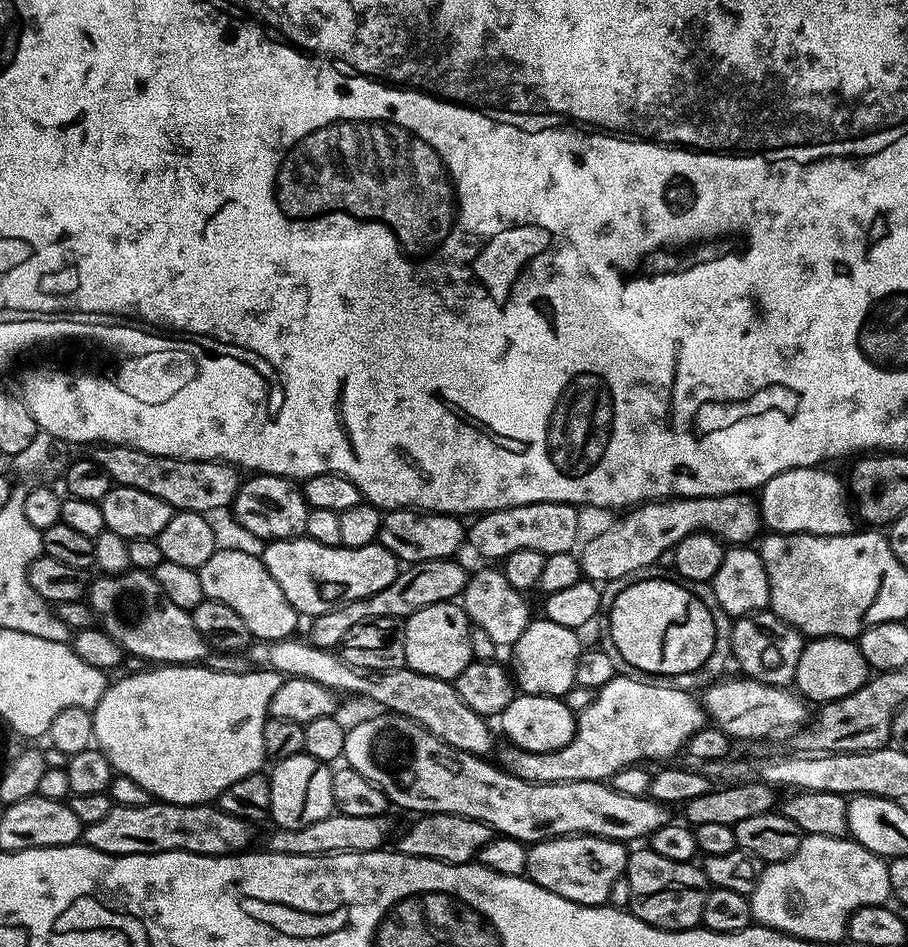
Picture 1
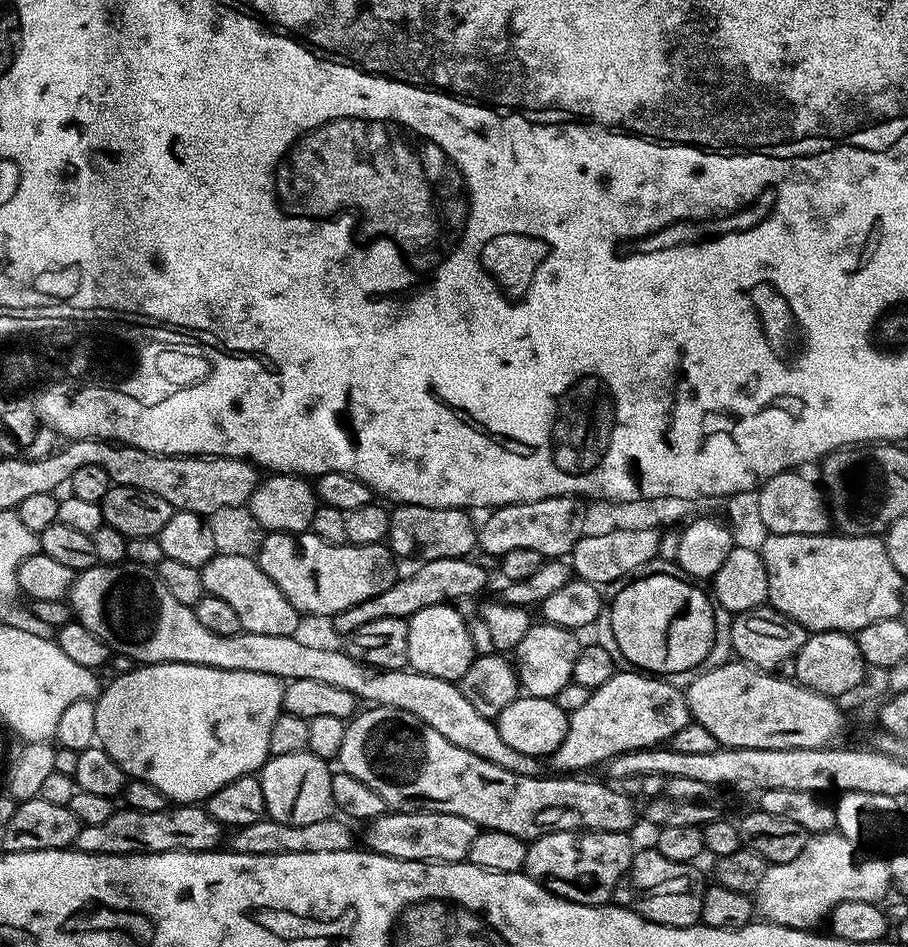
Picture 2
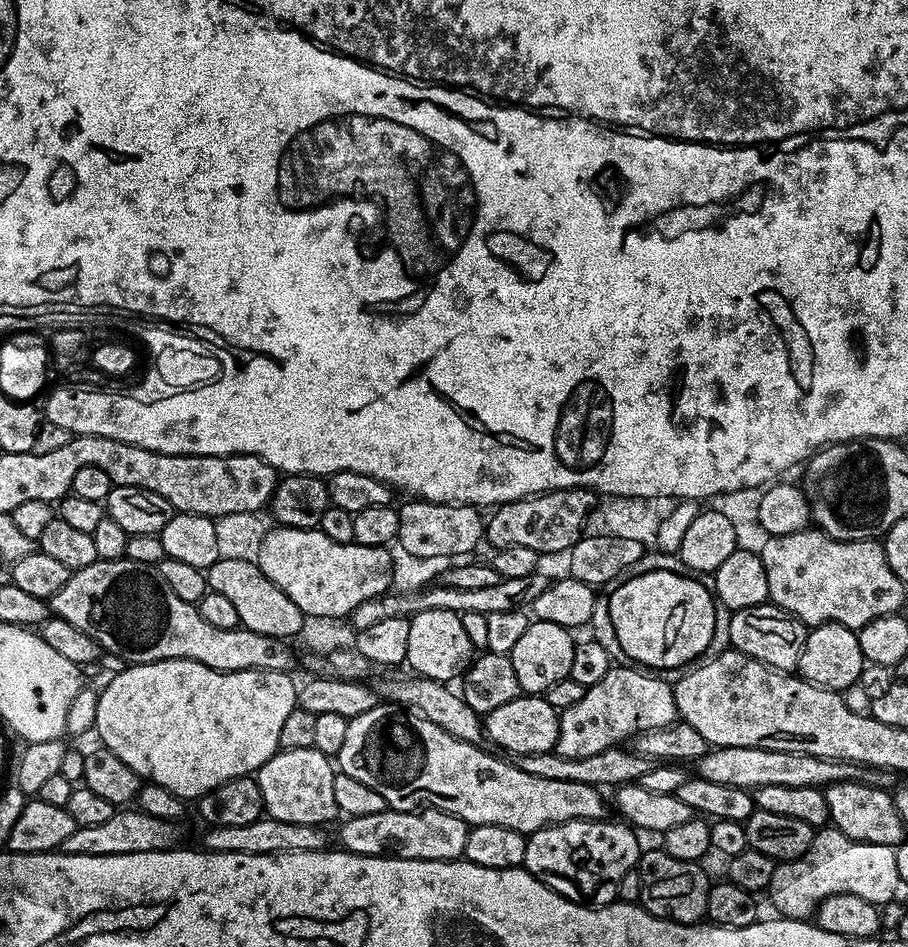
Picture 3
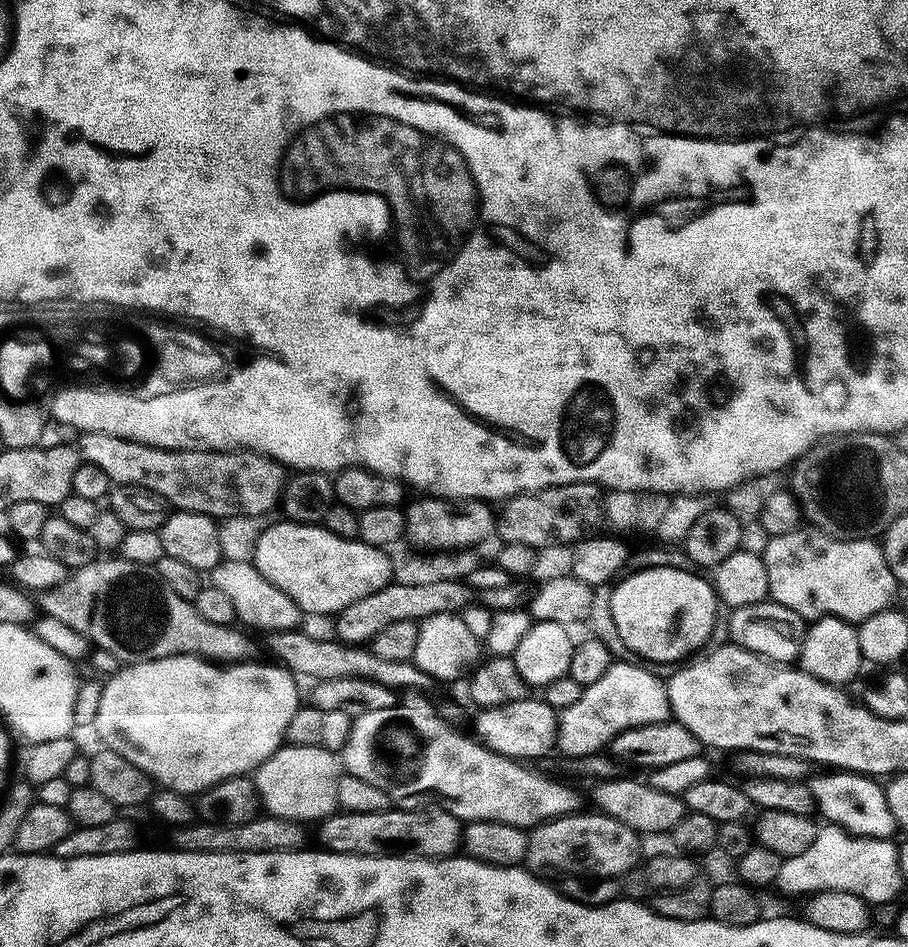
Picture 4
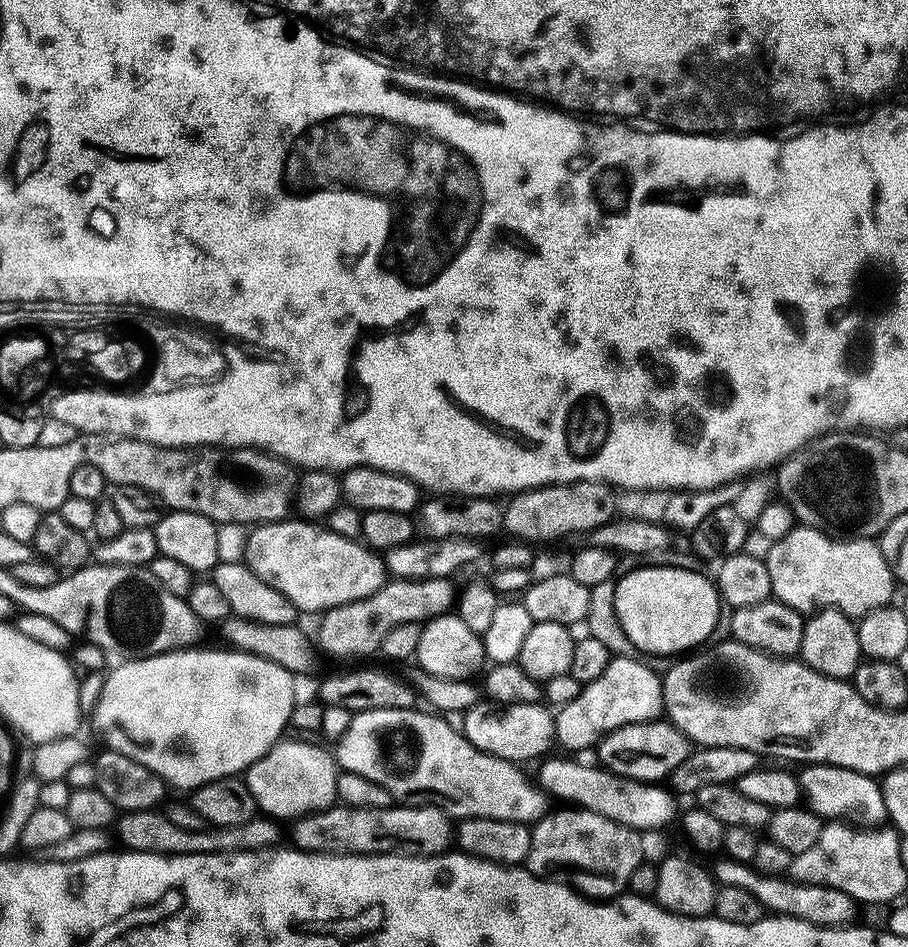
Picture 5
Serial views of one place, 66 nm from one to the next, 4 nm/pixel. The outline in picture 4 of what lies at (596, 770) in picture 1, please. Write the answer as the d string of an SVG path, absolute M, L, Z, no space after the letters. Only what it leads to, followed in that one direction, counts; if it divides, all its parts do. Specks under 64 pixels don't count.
M613 662L598 682L583 689L578 702L559 709L556 722L556 748L564 758L579 758L603 753L612 739L631 728L662 724L669 719L668 690L663 679L628 662Z

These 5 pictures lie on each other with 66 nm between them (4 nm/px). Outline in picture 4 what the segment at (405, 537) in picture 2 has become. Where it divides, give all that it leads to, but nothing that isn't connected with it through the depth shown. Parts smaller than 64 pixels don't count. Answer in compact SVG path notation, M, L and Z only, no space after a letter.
M425 495L406 508L406 540L420 550L475 549L476 544L497 535L497 513L486 500L449 500L443 496Z

